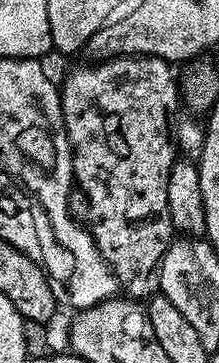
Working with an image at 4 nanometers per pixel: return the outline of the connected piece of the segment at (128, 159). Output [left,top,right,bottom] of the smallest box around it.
[60,55,180,301]

